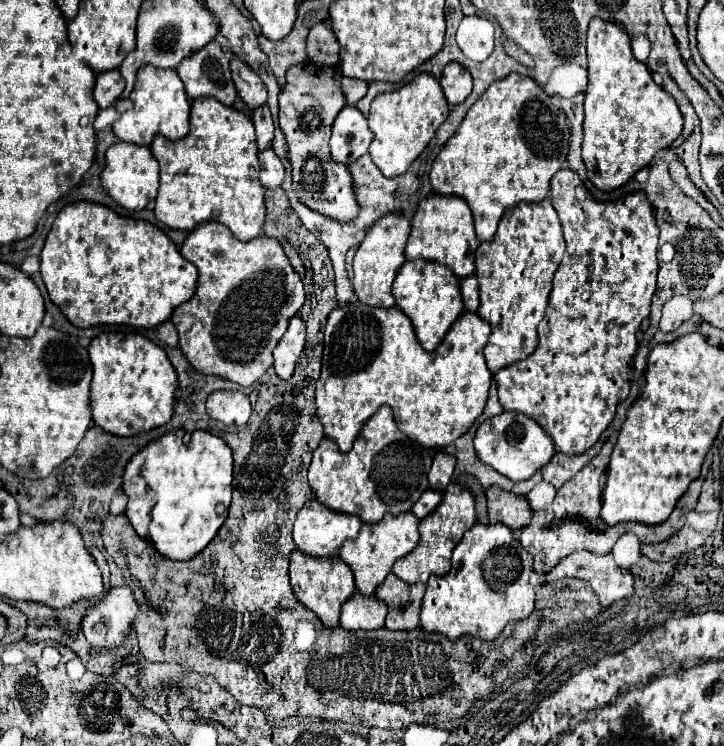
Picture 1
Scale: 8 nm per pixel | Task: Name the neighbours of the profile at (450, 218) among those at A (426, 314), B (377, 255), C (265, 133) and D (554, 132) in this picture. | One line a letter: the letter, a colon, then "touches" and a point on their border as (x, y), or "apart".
A: touches (436, 261)
B: touches (406, 241)
C: apart
D: touches (468, 207)

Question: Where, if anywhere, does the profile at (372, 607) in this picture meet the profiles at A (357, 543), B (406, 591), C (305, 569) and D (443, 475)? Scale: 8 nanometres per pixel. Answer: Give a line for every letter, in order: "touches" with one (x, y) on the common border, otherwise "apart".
A: touches (363, 593)
B: touches (386, 607)
C: touches (342, 606)
D: apart

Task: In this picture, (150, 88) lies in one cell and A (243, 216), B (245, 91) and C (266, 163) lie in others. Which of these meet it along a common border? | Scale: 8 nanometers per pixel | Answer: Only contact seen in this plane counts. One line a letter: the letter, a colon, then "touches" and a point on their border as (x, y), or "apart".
A: touches (179, 139)
B: apart
C: apart

